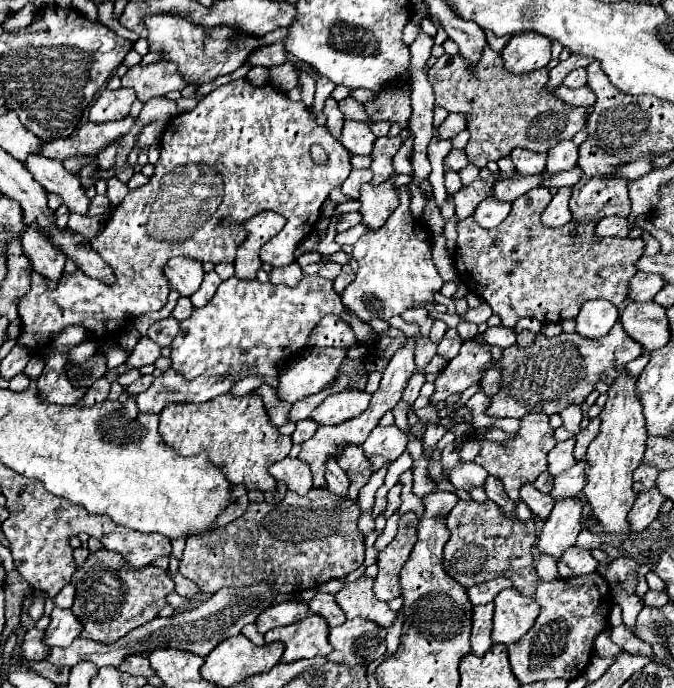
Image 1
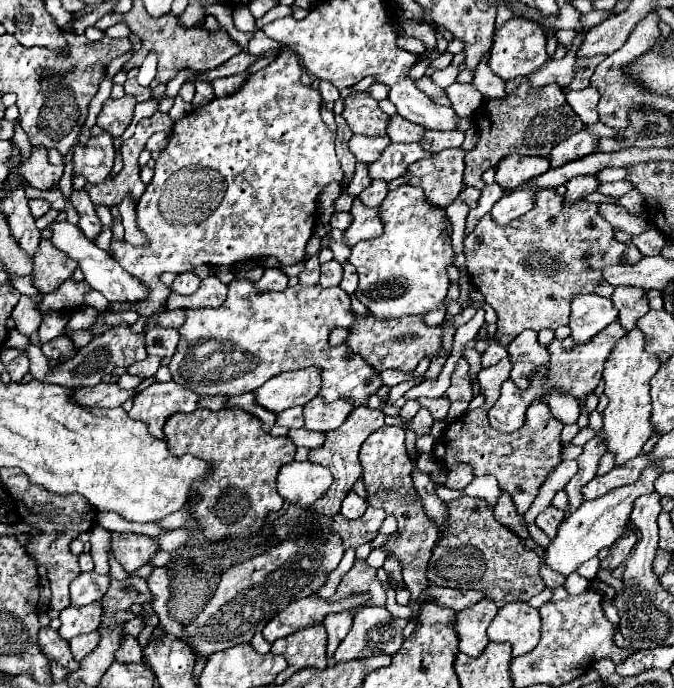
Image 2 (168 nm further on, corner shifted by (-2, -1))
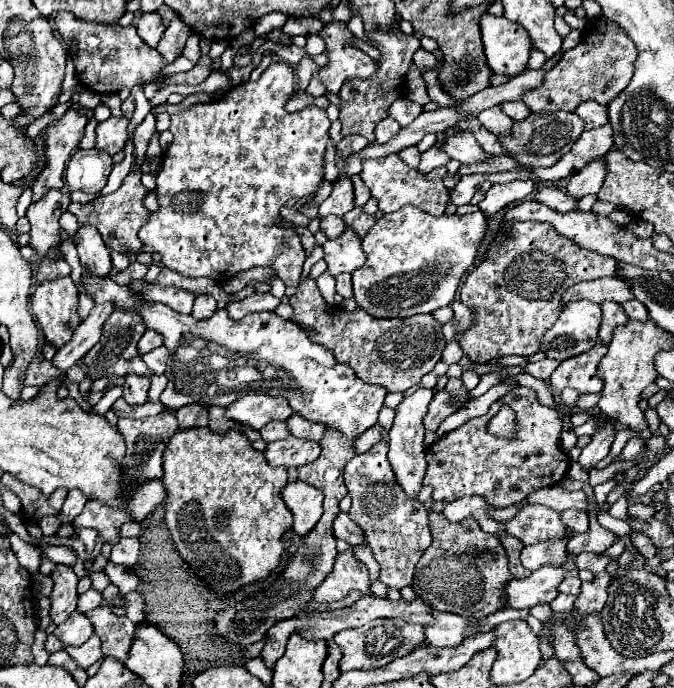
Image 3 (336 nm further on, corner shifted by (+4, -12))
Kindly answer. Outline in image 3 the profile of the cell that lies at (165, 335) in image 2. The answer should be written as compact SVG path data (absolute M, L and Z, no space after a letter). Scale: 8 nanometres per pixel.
M159 346L147 354L143 354L143 362L155 372L155 374L163 374L165 372L165 364L167 364L169 352L165 346Z

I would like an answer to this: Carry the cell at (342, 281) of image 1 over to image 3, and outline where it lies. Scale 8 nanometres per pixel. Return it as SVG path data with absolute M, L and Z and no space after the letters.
M339 274L337 276L337 294L341 294L343 298L351 298L353 290L351 290L351 274Z

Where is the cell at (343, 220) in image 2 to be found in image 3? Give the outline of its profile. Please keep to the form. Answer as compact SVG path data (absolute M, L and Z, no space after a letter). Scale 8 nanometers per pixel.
M327 216L327 218L321 218L321 232L327 236L327 238L339 238L343 232L345 232L345 224L339 216Z

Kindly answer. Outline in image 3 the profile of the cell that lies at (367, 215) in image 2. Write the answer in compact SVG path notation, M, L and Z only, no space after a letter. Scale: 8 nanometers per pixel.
M347 228L339 238L327 240L323 244L327 272L331 276L339 276L343 272L353 272L355 268L365 264L365 252L361 248L361 236L355 236L351 228Z

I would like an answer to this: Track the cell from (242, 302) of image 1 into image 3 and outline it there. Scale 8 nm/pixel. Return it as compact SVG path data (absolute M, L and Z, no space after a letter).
M87 268L83 270L81 284L87 290L87 294L93 298L95 304L111 302L115 310L135 310L135 312L139 312L139 316L147 328L165 336L165 346L171 352L169 362L167 362L167 372L165 372L169 384L163 390L159 400L169 410L177 410L187 404L227 408L245 394L271 394L271 396L287 398L289 406L303 418L313 420L313 422L323 422L331 428L337 428L347 438L361 436L367 428L371 428L377 422L377 416L383 406L387 390L379 388L377 384L367 384L367 382L359 380L351 366L339 364L327 348L323 348L321 344L313 344L309 340L307 332L303 332L299 328L299 324L295 324L291 320L283 320L275 312L253 312L253 314L247 314L243 320L231 320L227 316L227 308L221 308L211 318L195 320L193 316L179 314L163 304L145 302L129 286L117 284L111 276L105 276L105 278L95 276Z

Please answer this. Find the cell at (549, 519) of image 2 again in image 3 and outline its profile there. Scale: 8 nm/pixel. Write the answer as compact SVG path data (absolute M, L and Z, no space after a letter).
M563 536L563 540L545 540L543 544L531 544L523 548L521 562L529 570L537 570L543 564L559 566L565 560L565 548L567 536Z

